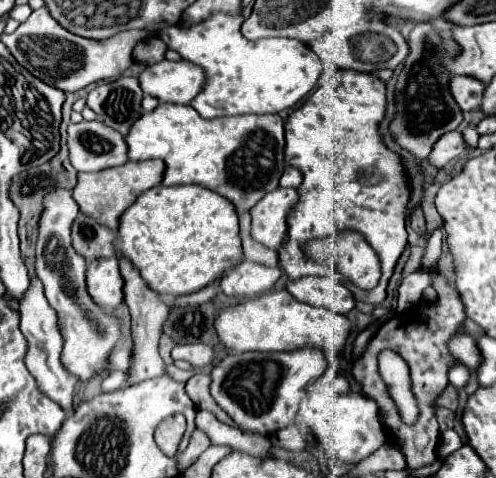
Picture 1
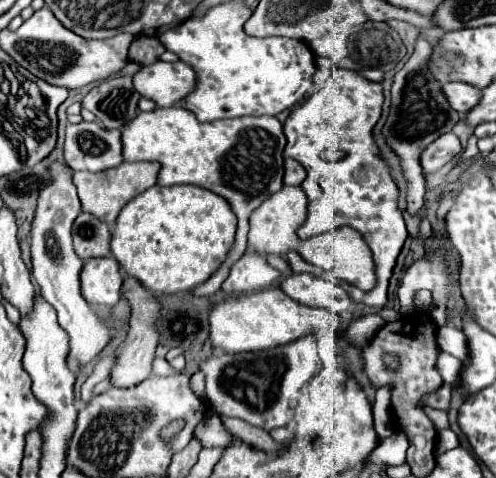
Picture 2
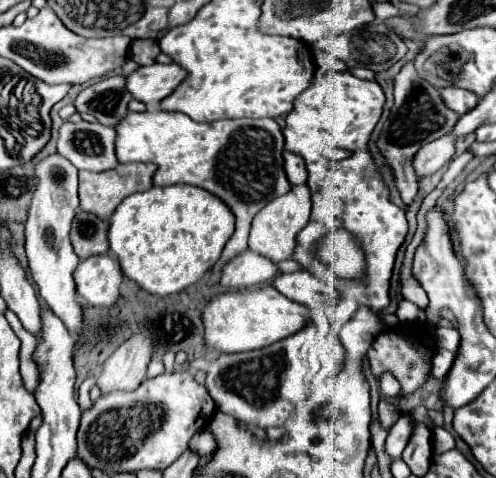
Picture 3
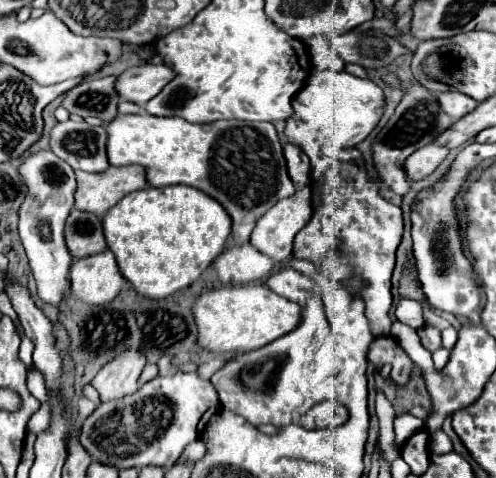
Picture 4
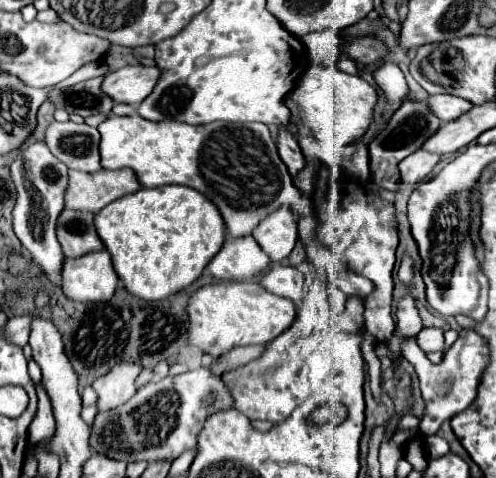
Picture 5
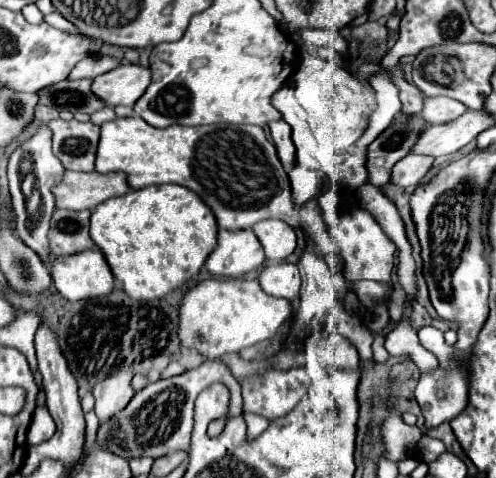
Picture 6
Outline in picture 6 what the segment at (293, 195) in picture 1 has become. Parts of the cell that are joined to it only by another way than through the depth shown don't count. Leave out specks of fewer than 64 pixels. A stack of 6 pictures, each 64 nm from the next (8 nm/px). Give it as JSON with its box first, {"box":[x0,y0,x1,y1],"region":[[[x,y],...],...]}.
{"box":[252,218,296,262],"region":[[[268,218],[258,222],[252,230],[270,262],[282,262],[296,248],[296,234],[292,226],[288,226],[284,220]]]}

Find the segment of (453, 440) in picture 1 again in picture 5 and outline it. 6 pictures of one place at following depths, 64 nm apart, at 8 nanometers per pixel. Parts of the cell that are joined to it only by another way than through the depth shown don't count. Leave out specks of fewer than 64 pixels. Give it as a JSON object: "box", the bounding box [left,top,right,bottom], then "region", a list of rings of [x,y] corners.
{"box":[424,436,450,458],"region":[[[426,436],[424,444],[426,444],[428,458],[440,458],[440,456],[444,456],[444,454],[450,452],[448,442],[444,438],[440,438],[440,436]]]}

